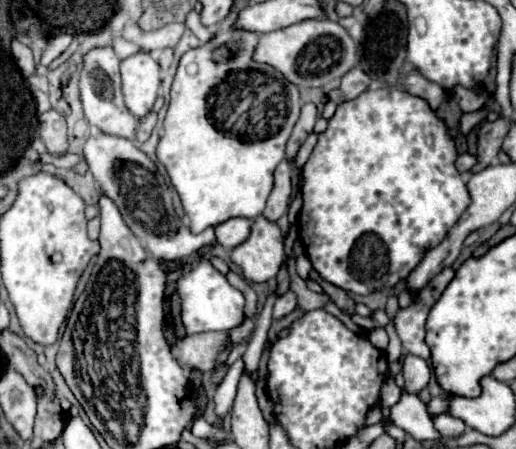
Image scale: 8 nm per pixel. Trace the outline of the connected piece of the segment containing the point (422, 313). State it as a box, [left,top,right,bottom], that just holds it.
[394,267,454,359]

